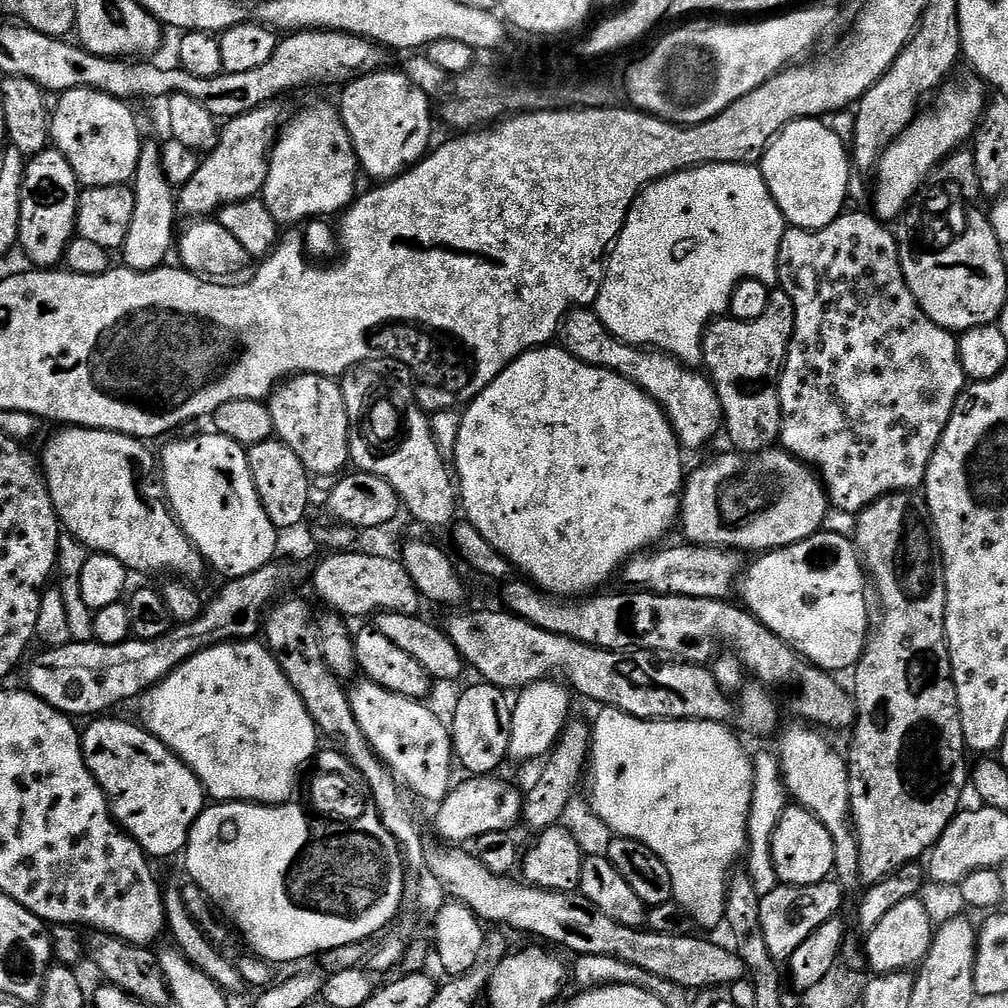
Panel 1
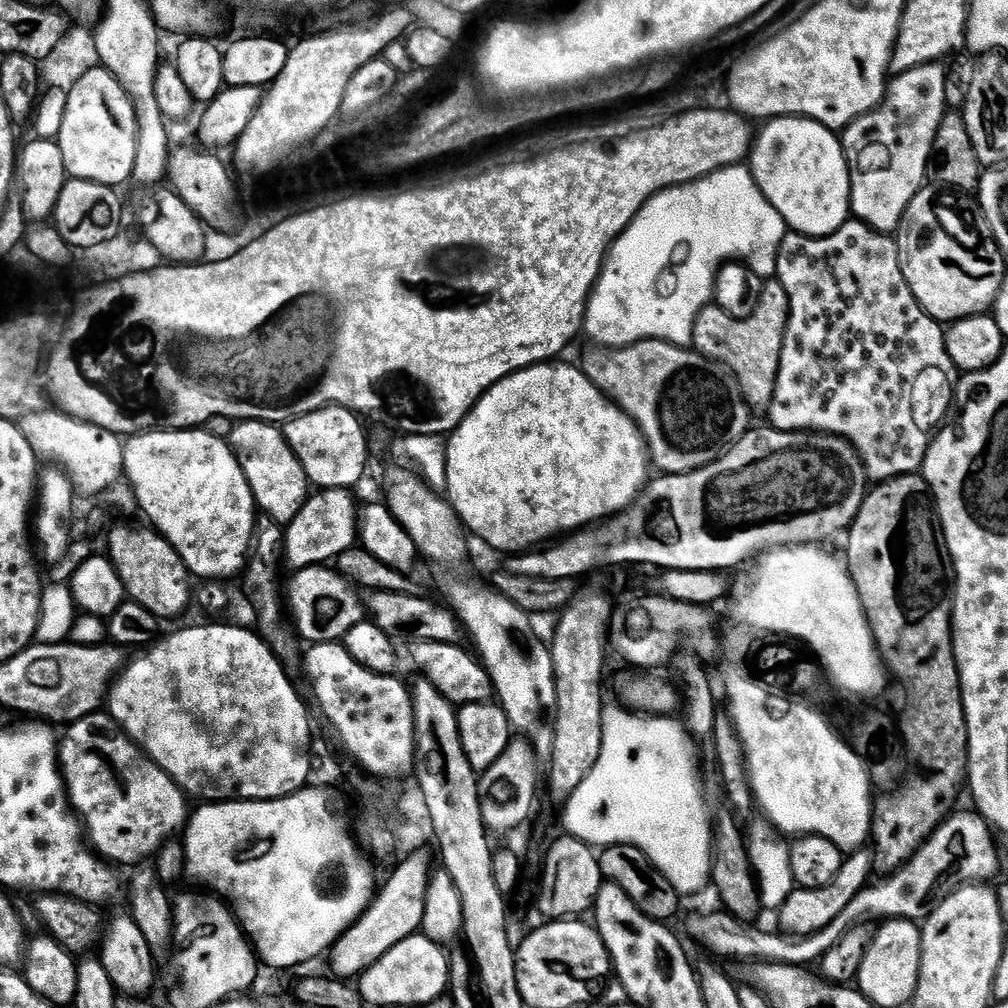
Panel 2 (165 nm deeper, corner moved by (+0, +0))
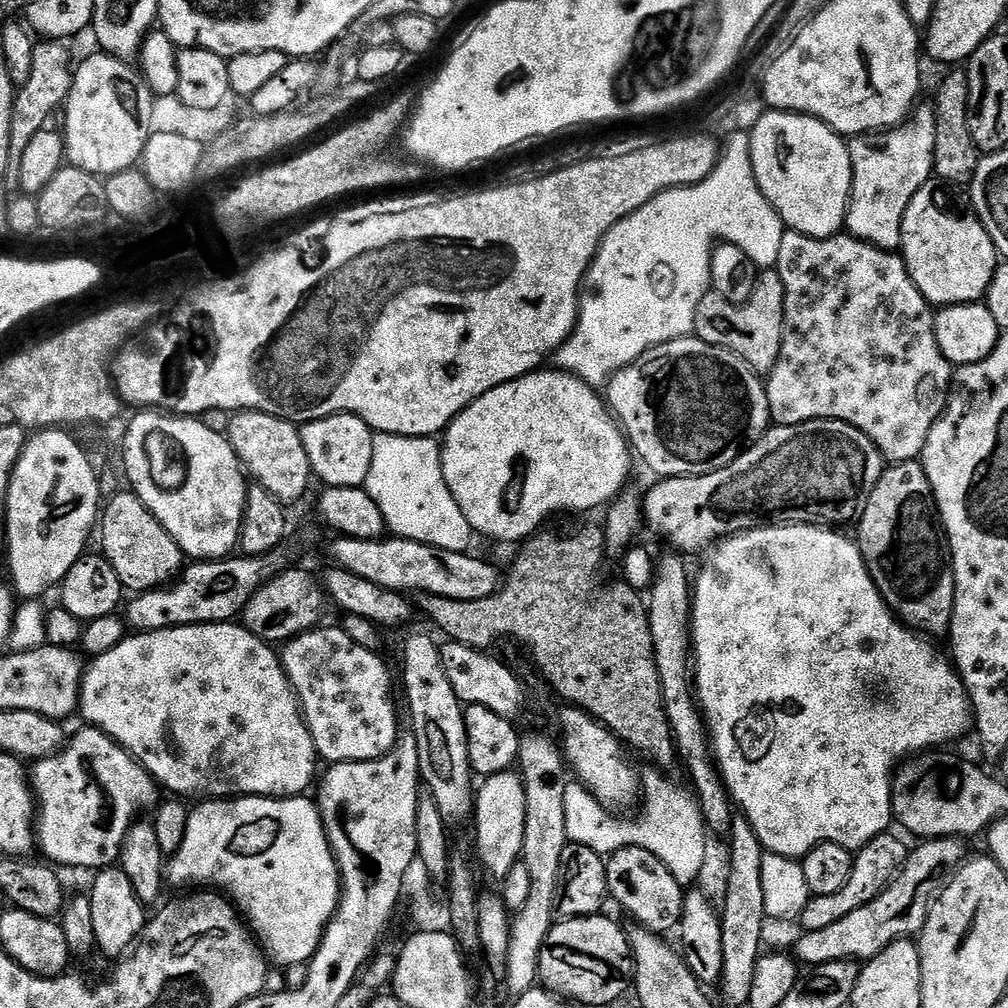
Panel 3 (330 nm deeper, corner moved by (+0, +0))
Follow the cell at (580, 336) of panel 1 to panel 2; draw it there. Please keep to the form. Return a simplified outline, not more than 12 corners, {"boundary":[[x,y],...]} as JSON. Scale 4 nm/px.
{"boundary":[[592,346],[582,371],[677,476],[750,431],[731,372],[691,347]]}

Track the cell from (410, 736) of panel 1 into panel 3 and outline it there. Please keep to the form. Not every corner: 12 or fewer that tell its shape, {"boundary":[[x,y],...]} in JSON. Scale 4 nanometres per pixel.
{"boundary":[[343,627],[282,648],[329,765],[396,745],[384,660]]}

